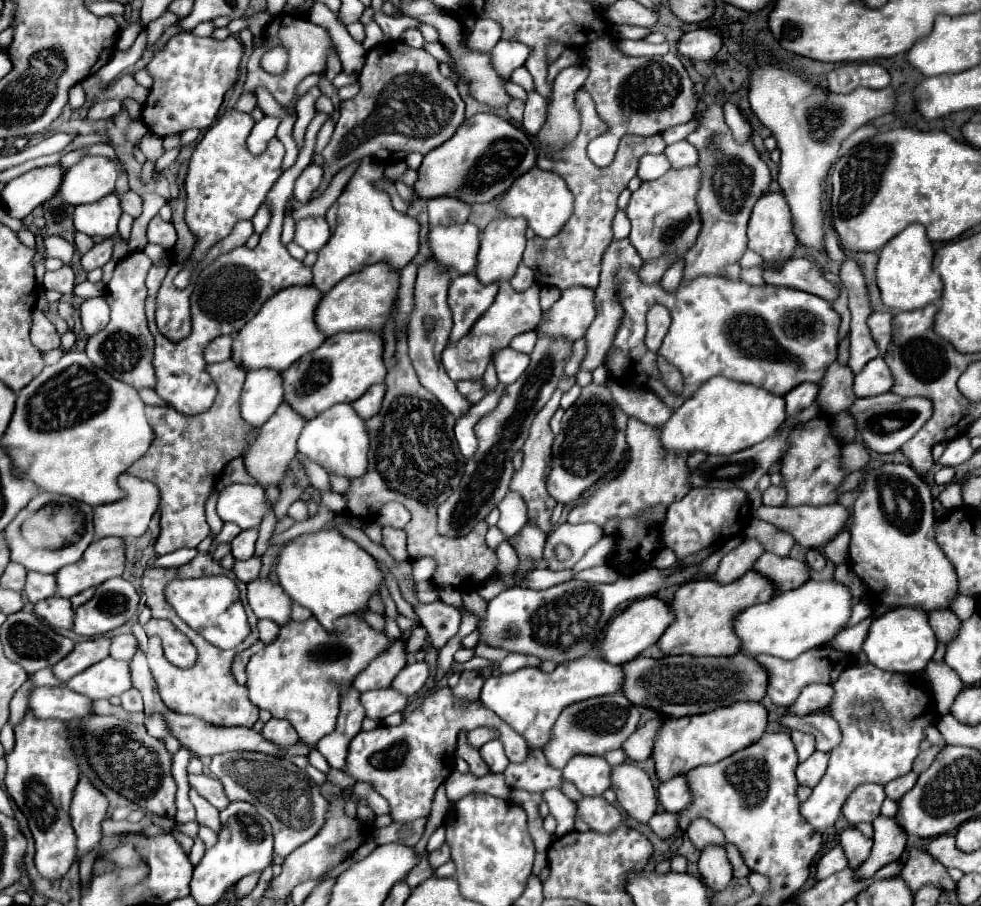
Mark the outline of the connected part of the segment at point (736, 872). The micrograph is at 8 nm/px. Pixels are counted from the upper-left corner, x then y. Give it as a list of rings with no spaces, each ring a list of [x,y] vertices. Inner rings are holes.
[[[728,843],[725,845],[725,849],[727,858],[732,866],[733,876],[736,878],[748,876],[750,874],[750,870],[745,865],[744,860],[736,846]]]

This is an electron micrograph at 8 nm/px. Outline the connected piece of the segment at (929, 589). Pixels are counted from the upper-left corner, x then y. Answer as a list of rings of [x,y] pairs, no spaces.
[[[869,464],[865,468],[865,484],[853,504],[849,522],[849,560],[853,572],[871,588],[881,604],[887,606],[913,606],[925,612],[935,608],[949,608],[949,600],[957,596],[957,574],[935,542],[935,514],[933,496],[927,482],[913,472],[907,464]]]

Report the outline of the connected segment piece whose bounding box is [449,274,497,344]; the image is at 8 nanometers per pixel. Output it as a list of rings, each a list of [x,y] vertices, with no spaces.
[[[473,274],[457,276],[449,286],[449,308],[453,312],[453,330],[449,342],[459,342],[467,332],[469,324],[491,306],[497,294],[497,284],[481,286]]]

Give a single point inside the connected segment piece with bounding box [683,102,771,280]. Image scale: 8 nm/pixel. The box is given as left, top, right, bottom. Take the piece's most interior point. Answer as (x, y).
(733, 176)

